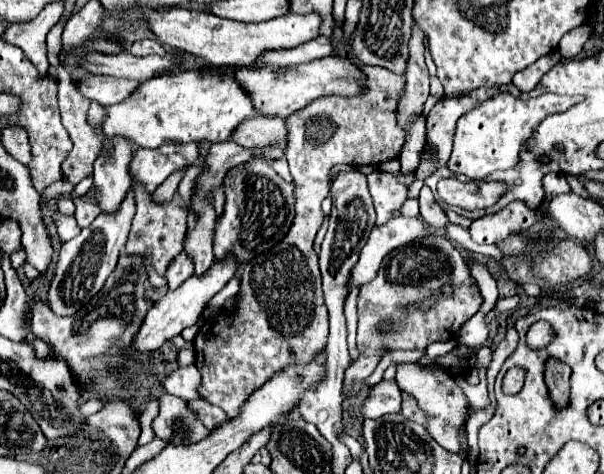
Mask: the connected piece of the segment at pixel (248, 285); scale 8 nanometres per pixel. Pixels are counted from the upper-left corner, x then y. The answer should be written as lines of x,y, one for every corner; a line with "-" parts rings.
360,65
368,77
368,87
358,97
322,97
306,105
304,109
292,113
288,123
288,145
286,159
290,163
292,183
294,183
294,207
296,217
292,221
290,231
284,235
280,243
276,243
270,251
244,261
240,275
240,291
236,295
238,303
234,309
222,309
208,317
196,339
196,367
202,375
200,395
226,411
226,415
238,415
244,399
258,387
264,385
276,371
282,371
288,365
308,363
320,347
326,345
328,339
328,311
324,307
324,293
320,291
320,267
318,255
314,253
314,237
324,221
324,213
320,203
330,193
330,171
334,165
378,165
388,159
396,159
404,145
404,131
396,123
396,103
400,93
404,91
404,75
396,75
382,67

